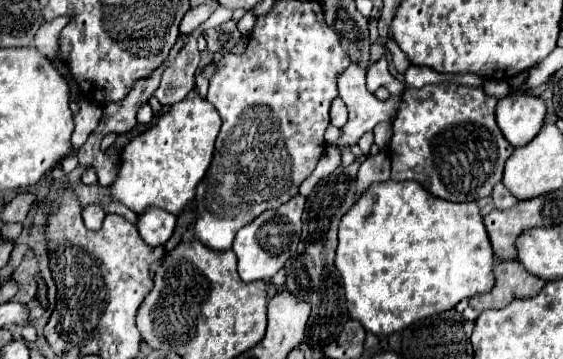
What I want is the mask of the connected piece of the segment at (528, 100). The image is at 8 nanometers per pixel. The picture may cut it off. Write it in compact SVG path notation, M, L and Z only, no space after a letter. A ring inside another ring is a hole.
M512 92L506 98L498 100L496 106L496 122L504 134L504 138L520 148L536 138L544 124L546 106L542 98L530 94Z

